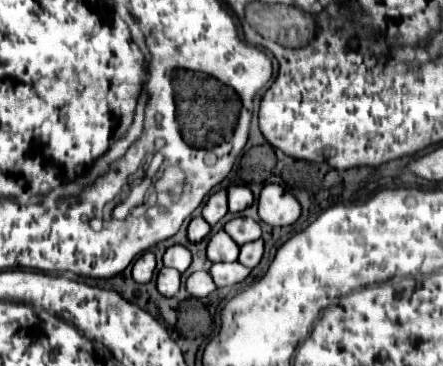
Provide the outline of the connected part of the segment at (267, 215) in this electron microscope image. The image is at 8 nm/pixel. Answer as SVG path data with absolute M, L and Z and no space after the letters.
M267 184L259 196L259 218L269 226L291 226L297 222L301 206L297 198L279 184Z

